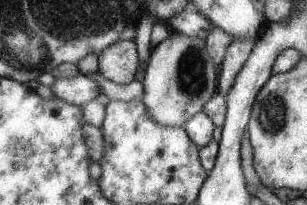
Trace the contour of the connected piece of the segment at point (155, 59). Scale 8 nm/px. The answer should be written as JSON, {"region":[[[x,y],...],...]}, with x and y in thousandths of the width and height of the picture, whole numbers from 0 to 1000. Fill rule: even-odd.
{"region":[[[564,151],[495,249],[456,483],[508,595],[593,620],[609,580],[658,546],[661,512],[700,463],[710,356],[713,327],[678,259],[668,195]]]}

